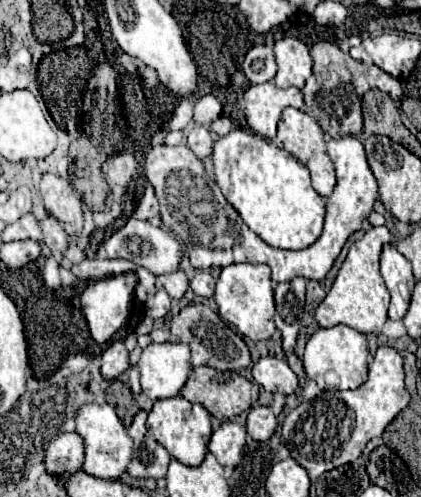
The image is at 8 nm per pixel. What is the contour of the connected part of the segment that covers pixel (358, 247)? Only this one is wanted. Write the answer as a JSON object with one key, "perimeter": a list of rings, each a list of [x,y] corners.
{"perimeter":[[[371,227],[361,239],[357,239],[349,247],[349,253],[337,273],[337,279],[333,281],[331,289],[315,311],[315,321],[321,327],[333,327],[343,323],[361,333],[381,333],[381,327],[387,321],[390,294],[379,273],[379,257],[383,247],[389,243],[393,243],[393,235],[387,227]]]}

